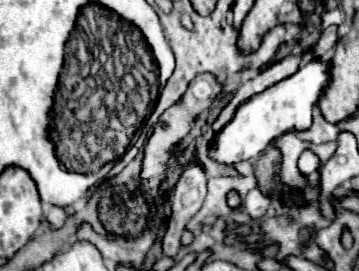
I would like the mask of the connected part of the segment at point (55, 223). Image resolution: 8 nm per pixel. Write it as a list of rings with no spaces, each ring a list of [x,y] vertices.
[[[44,204],[44,212],[46,212],[46,218],[50,220],[52,228],[60,228],[60,226],[64,224],[64,220],[66,220],[66,212],[64,212],[64,208],[60,208],[60,206]]]

